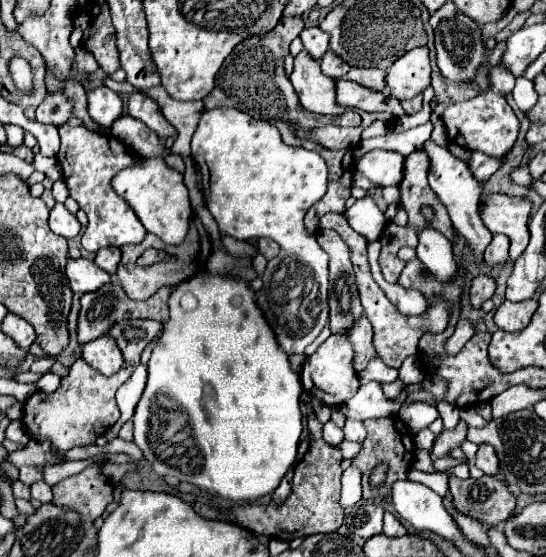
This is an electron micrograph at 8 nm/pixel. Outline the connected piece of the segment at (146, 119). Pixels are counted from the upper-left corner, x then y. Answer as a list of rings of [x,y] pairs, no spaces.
[[[132,93],[130,95],[128,115],[132,115],[134,119],[140,119],[142,123],[146,123],[162,139],[176,137],[176,129],[164,119],[164,115],[160,113],[158,103],[154,103],[152,99],[144,97],[142,93]]]

